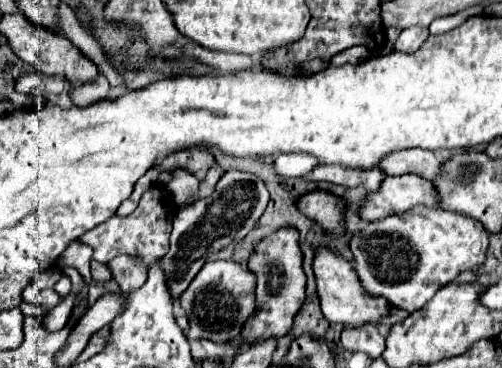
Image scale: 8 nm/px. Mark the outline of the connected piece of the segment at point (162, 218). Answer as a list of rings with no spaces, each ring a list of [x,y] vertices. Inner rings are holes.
[[[152,184],[150,190],[142,194],[138,208],[130,216],[126,216],[126,218],[112,216],[104,224],[92,228],[92,232],[86,232],[80,238],[80,242],[94,250],[92,260],[96,260],[100,264],[110,262],[112,258],[116,258],[120,254],[128,254],[128,256],[140,258],[144,262],[144,266],[150,268],[152,260],[160,260],[168,252],[168,238],[172,232],[172,220],[174,220],[176,212],[178,212],[178,208],[176,208],[168,188],[164,184]]]

